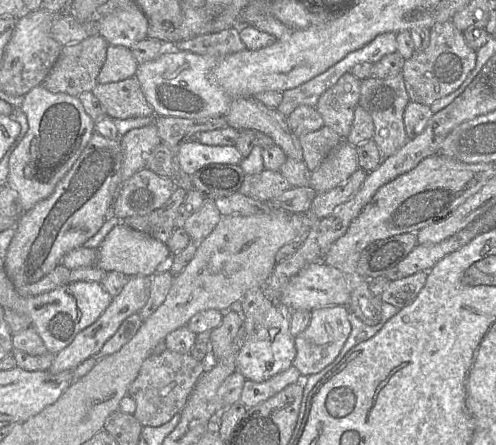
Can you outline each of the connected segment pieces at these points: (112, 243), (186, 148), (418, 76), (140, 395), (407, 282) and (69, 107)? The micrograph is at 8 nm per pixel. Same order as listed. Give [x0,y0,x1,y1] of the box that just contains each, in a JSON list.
[[95,222,171,277],[178,141,242,176],[401,20,476,106],[128,349,204,427],[381,271,427,310],[7,84,95,212]]

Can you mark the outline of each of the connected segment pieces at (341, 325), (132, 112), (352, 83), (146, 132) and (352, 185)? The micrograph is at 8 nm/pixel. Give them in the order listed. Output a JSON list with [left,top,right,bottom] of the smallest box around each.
[[292,306,351,377],[91,77,154,119],[315,72,361,139],[121,123,161,184],[309,168,368,219]]

